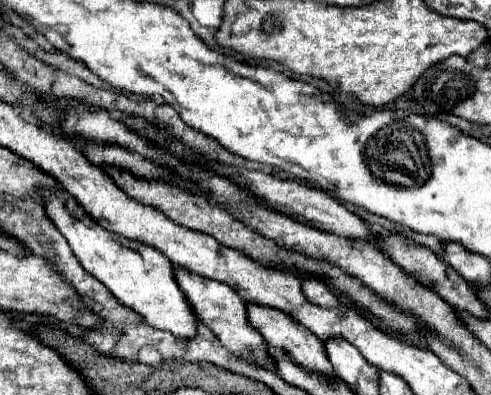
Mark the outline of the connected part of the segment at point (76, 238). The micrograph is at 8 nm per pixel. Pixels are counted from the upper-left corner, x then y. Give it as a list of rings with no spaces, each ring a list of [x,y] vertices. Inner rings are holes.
[[[64,191],[52,193],[52,201],[44,201],[44,207],[56,229],[66,237],[80,265],[100,283],[104,283],[122,305],[142,315],[144,321],[154,329],[170,331],[172,335],[182,339],[196,339],[198,315],[176,285],[176,269],[168,257],[152,249],[150,245],[142,245],[140,241],[132,241],[106,231],[96,221],[92,221],[92,217],[88,217],[88,213],[72,195]]]

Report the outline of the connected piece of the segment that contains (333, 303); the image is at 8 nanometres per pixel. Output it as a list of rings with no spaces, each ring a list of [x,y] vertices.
[[[308,279],[308,281],[302,281],[302,291],[306,295],[306,299],[318,307],[324,307],[324,309],[332,309],[332,307],[338,307],[340,301],[338,297],[328,289],[328,285],[320,279]]]

